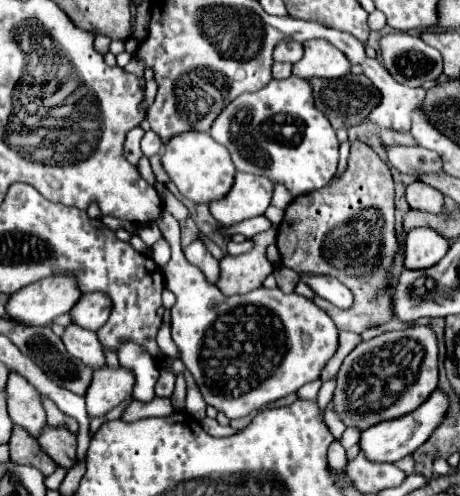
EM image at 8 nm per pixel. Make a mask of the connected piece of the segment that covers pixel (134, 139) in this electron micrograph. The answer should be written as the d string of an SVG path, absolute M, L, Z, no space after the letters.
M134 128L128 132L126 136L126 144L124 144L124 154L128 158L130 164L138 164L138 160L142 158L142 150L140 150L140 140L144 136L144 130L142 128Z

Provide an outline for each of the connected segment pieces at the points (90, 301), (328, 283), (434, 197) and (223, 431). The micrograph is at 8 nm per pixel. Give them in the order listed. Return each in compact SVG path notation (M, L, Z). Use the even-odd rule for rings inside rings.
M88 292L70 310L70 316L74 324L96 332L108 320L110 312L112 312L112 300L104 292Z
M300 274L300 280L306 282L316 296L332 302L334 306L340 308L350 308L354 302L354 296L348 288L344 288L344 284L340 284L340 280L336 280L334 276L314 276L314 274Z
M412 182L406 188L406 200L410 208L428 212L428 214L442 214L444 212L444 194L436 188L420 182Z
M204 418L202 420L202 428L210 434L210 436L232 436L232 434L238 434L240 430L236 430L236 428L222 428L216 420L212 420L212 418Z

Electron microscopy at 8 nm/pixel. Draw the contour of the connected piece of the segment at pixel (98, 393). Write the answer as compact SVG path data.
M124 366L96 368L94 380L86 392L86 408L90 418L104 416L114 406L130 398L134 382L136 382L134 374Z

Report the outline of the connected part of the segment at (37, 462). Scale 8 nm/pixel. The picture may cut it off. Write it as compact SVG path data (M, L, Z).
M14 426L14 432L12 432L12 438L8 444L10 444L12 462L24 464L24 466L34 466L44 476L50 476L56 470L56 464L52 464L52 460L48 460L48 456L44 456L44 452L40 452L38 440L32 440L22 428Z

